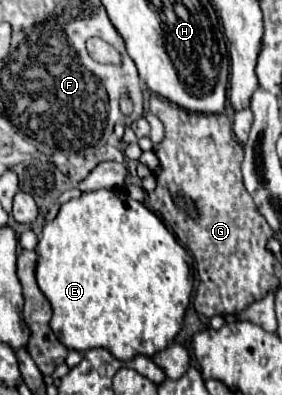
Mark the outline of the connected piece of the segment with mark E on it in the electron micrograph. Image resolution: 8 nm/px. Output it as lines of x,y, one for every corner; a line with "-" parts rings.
90,191
90,193
82,193
78,199
70,199
68,203
64,203
60,207
60,213
54,221
44,225
42,231
42,239
38,241
36,247
38,263
36,263
36,283
40,287
40,291
44,293
44,297
50,301
52,305
52,321
50,327
56,333
56,337
74,351
88,351
94,347
104,347
108,349
116,359
120,361
130,361
136,355
156,355
160,351
166,349
168,341
176,337
176,333
180,331
186,307
190,303
190,295
192,295
192,257
188,255
188,251
174,239
174,235
166,229
166,225
160,221
160,217
156,213
152,213
144,203
138,203
134,199
130,199
124,191

